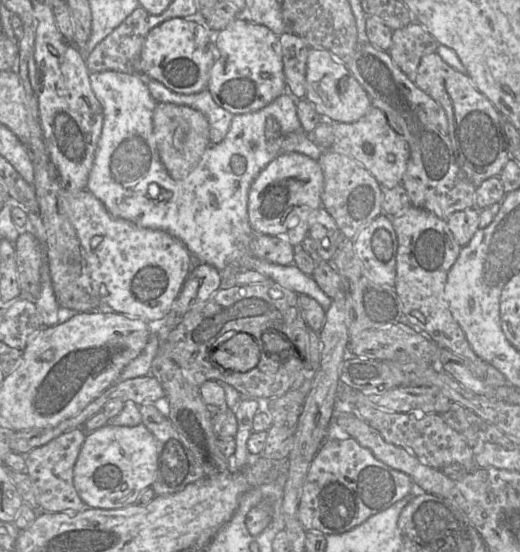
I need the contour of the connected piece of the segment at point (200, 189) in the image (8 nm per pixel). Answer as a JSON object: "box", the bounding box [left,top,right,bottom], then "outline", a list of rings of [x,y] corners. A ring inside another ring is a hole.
{"box":[86,71,332,311],"outline":[[[116,71],[90,72],[89,78],[91,88],[102,105],[104,120],[86,190],[98,198],[112,216],[143,228],[169,233],[180,240],[199,263],[207,263],[219,271],[231,263],[236,263],[242,269],[257,271],[297,294],[312,297],[325,311],[330,307],[332,298],[319,287],[312,276],[303,273],[295,264],[274,264],[254,257],[249,251],[255,232],[249,223],[247,205],[249,189],[254,179],[272,160],[282,154],[297,152],[317,160],[324,151],[302,130],[297,116],[297,102],[300,98],[293,94],[283,94],[258,111],[234,115],[225,138],[205,150],[198,165],[186,178],[174,180],[159,156],[153,133],[153,112],[157,102],[150,94],[146,78]],[[268,117],[274,117],[278,121],[283,134],[275,140],[265,137],[265,121]]]}

